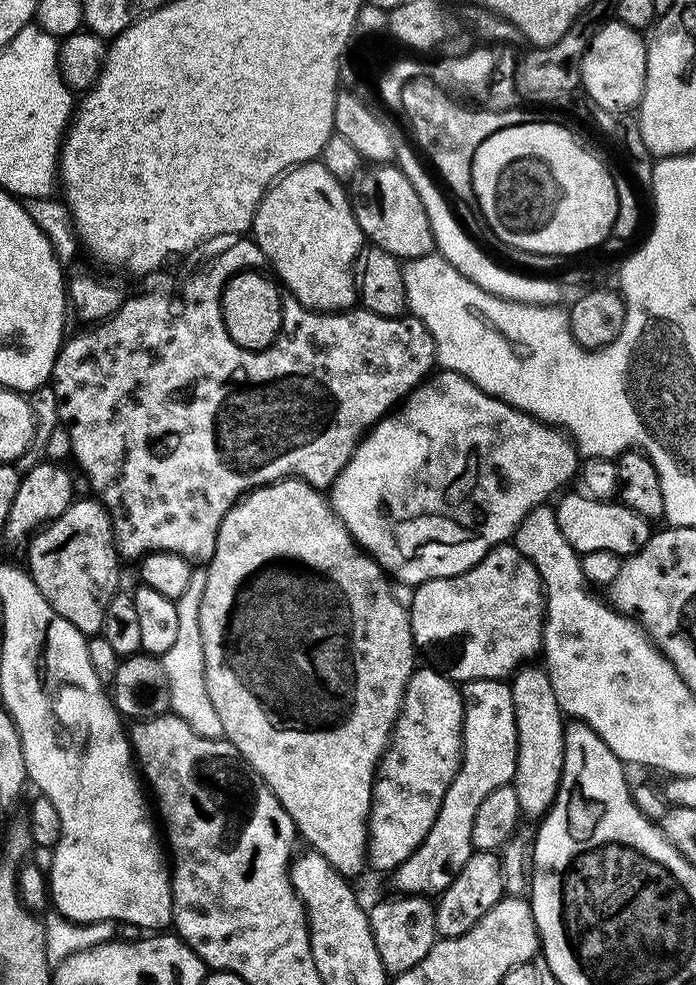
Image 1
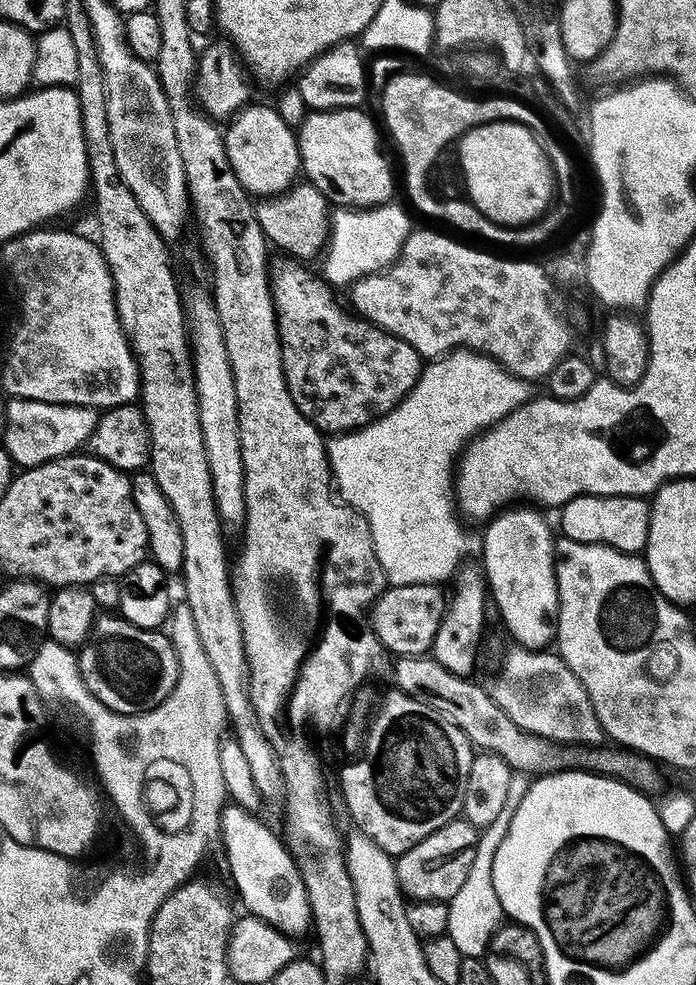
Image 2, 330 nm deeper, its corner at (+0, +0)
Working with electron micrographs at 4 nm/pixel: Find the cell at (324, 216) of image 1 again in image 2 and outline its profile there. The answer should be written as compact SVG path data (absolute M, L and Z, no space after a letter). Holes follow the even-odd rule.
M249 103L227 121L223 133L230 170L234 170L234 178L238 178L238 182L242 182L242 186L253 197L277 196L297 183L302 169L296 132L286 126L282 118L278 118L271 103Z

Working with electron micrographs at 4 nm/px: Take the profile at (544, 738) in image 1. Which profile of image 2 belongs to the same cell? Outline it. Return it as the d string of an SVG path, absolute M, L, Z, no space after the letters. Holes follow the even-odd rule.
M509 506L487 521L485 528L488 529L482 532L482 567L490 598L500 611L499 623L517 645L544 650L556 639L556 616L560 612L556 540L543 511L532 506L520 507L524 506Z

